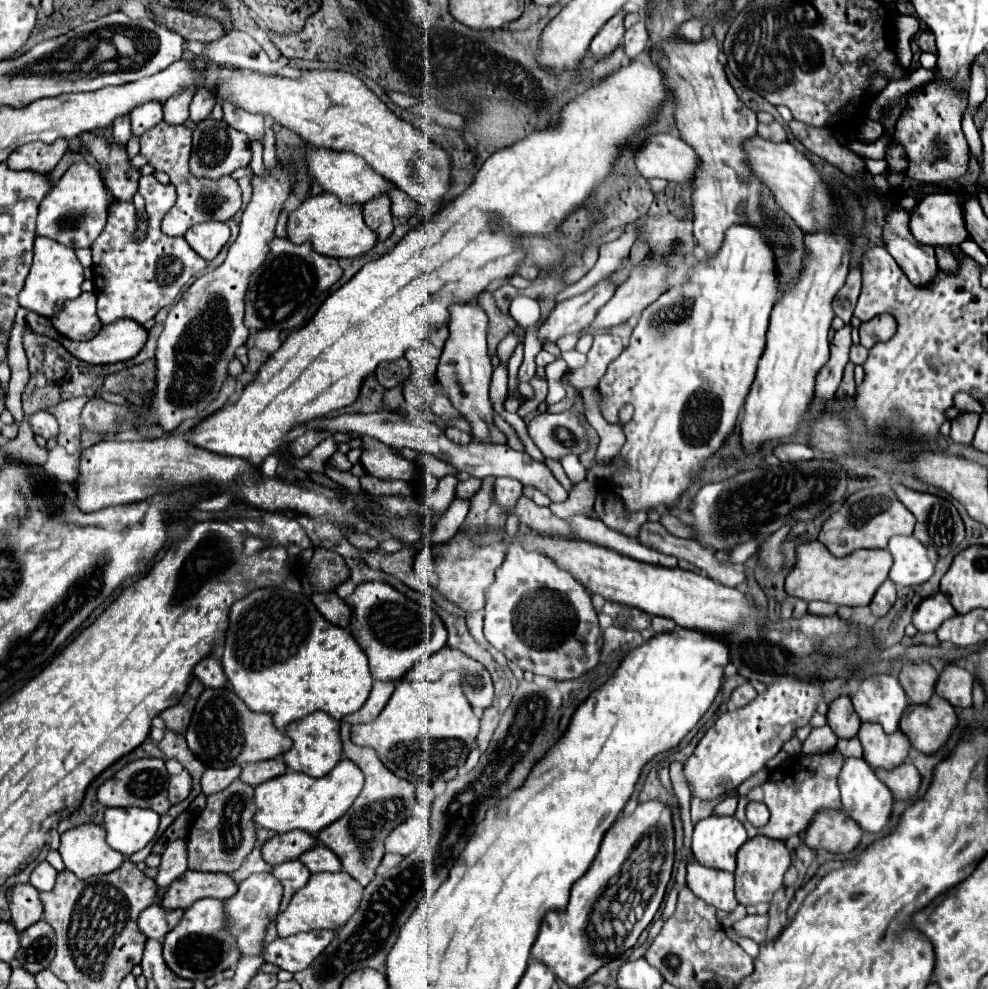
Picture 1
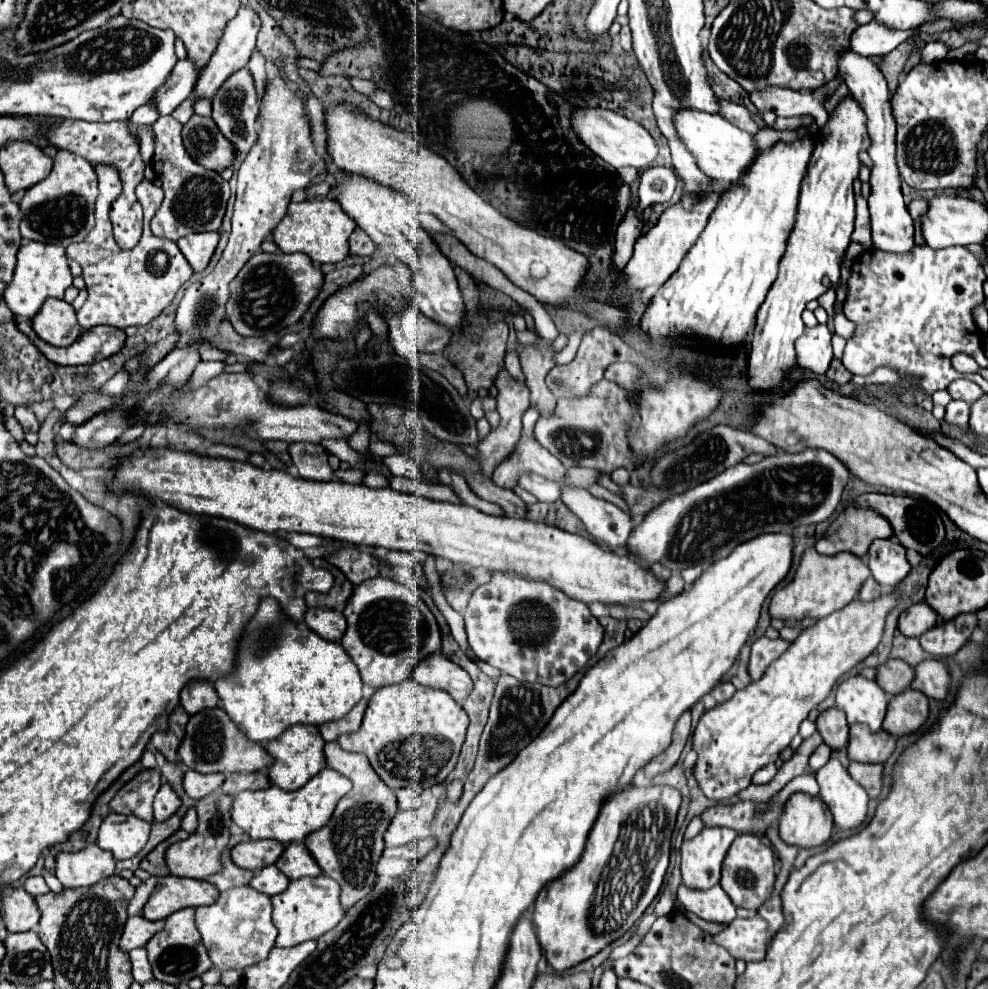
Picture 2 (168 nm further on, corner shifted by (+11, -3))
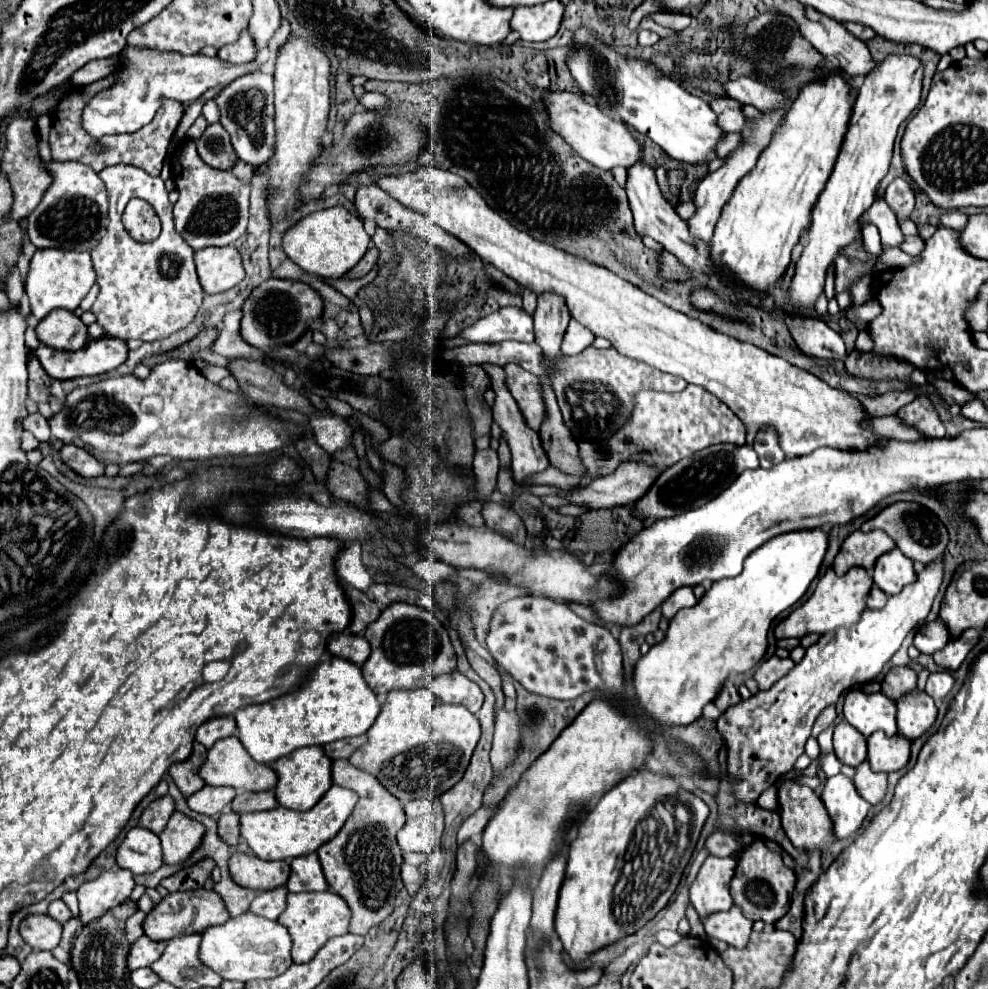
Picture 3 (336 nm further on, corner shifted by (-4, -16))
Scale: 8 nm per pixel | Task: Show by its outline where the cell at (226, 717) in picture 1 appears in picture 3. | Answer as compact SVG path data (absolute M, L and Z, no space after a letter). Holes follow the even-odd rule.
M229 736L229 738L219 740L207 752L207 760L199 768L199 776L209 786L231 786L231 788L241 788L241 790L251 790L251 792L273 790L277 786L275 770L265 764L255 764L255 760L251 760L251 756L247 756L247 752L243 752L243 744L239 744L237 736Z

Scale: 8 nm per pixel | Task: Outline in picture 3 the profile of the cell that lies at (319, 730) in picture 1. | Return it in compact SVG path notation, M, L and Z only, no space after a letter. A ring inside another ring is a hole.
M299 748L299 752L291 752L291 756L285 756L283 760L277 760L275 764L271 764L271 768L279 776L279 782L275 788L279 804L291 810L311 810L311 806L315 806L333 784L331 764L333 762L323 752L323 748Z

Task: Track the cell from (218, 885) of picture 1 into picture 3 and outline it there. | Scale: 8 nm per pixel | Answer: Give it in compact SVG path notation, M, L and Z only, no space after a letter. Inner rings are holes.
M191 890L191 892L173 892L167 894L149 914L147 920L143 922L143 930L151 940L171 940L175 936L183 936L183 934L193 934L193 932L203 932L209 926L217 926L229 920L229 912L227 906L223 902L223 898L213 892L213 890Z

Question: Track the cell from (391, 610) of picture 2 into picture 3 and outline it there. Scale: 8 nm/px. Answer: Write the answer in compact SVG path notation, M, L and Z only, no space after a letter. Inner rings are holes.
M407 602L389 604L381 616L367 626L363 636L371 644L371 656L361 670L375 694L423 688L431 676L455 670L457 658L445 626L421 606Z

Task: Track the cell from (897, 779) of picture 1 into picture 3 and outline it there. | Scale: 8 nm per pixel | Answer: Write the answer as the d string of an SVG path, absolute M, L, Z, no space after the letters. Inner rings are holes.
M867 760L861 766L857 766L857 774L855 774L853 782L855 782L855 788L859 790L859 794L869 804L875 806L875 804L881 804L883 802L883 798L887 794L887 774L883 774L883 772L875 774L869 768Z

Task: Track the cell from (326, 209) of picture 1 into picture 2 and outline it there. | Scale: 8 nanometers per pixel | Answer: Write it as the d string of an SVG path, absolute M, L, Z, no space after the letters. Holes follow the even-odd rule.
M308 199L290 203L284 219L276 225L274 243L282 253L304 253L316 263L340 263L348 257L348 237L356 229L356 221L348 217L332 199Z

